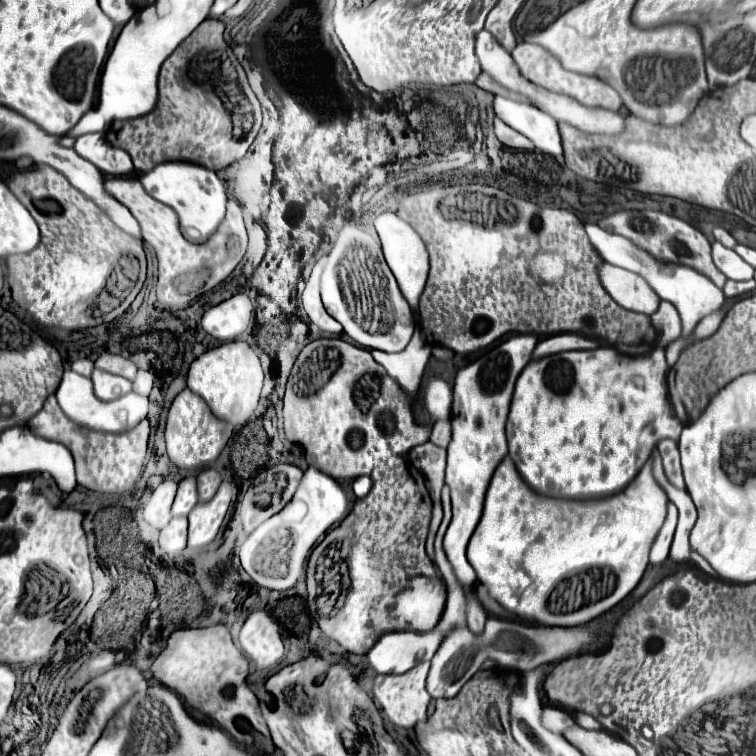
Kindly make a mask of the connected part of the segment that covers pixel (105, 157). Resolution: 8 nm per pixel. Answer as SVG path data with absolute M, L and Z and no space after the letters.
M84 134L78 136L78 142L74 146L74 150L90 160L98 170L102 170L104 174L112 174L112 176L126 176L134 170L134 164L130 160L130 154L122 148L114 148L106 142L104 136L100 134Z

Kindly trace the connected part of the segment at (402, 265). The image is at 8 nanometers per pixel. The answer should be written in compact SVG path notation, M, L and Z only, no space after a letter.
M394 212L380 214L374 224L376 224L376 230L378 230L380 240L382 240L384 258L388 262L390 270L394 272L402 294L406 296L406 300L412 308L418 308L418 298L420 298L424 284L426 284L426 278L428 278L428 250L420 238L420 234L406 220L396 216Z

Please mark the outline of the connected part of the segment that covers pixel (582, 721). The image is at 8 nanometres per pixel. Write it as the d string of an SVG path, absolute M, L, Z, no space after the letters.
M584 712L574 714L574 718L576 718L576 724L582 726L582 728L586 728L586 730L604 730L598 720L594 720L592 716L588 716L588 714L584 714Z

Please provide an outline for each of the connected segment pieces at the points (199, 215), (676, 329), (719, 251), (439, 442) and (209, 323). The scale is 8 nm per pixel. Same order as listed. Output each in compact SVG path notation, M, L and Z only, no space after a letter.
M162 162L154 170L142 174L140 182L152 198L174 208L180 218L184 236L192 242L206 242L224 220L228 196L222 180L216 176L214 170L202 168L192 162Z
M660 302L660 308L650 316L650 322L656 328L658 334L658 346L666 348L682 334L682 324L676 308L670 302Z
M720 242L712 244L712 258L720 272L724 272L730 280L752 280L754 268L744 262L734 250L722 246Z
M450 419L436 422L432 428L429 440L437 446L447 448L451 440Z
M236 294L218 306L212 306L202 316L202 328L220 342L236 340L252 320L252 300L246 294Z

